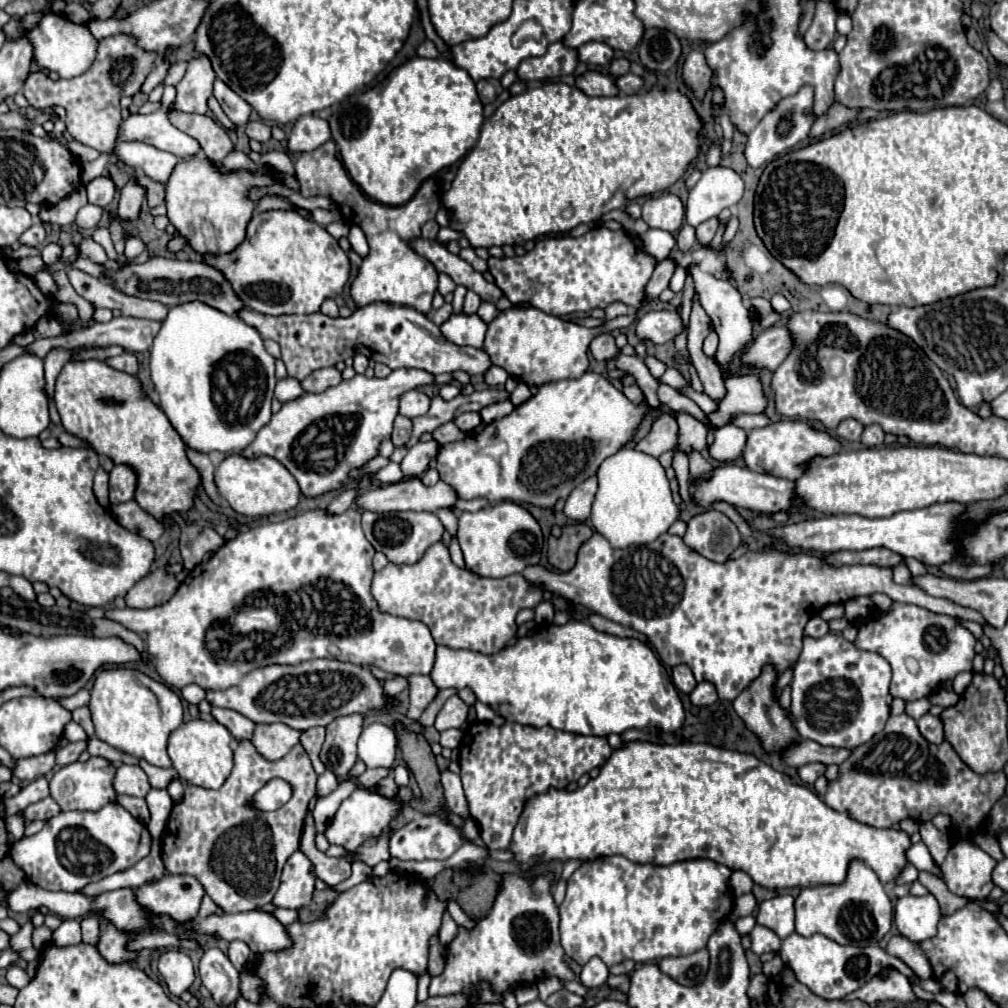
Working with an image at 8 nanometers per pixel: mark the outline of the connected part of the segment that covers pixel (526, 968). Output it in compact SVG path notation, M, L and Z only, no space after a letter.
M501 874L501 888L491 910L481 916L473 918L475 926L467 930L465 926L457 928L457 936L447 946L445 970L439 976L431 978L429 996L449 996L459 992L477 992L481 982L487 982L495 994L511 990L521 984L533 984L539 976L557 976L565 982L575 978L573 968L565 962L565 952L559 942L559 908L551 896L553 874L543 874L535 878L525 878L519 874Z

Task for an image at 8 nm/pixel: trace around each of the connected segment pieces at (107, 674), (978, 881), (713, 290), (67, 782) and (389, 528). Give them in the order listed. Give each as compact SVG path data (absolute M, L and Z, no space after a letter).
M133 668L101 670L91 690L89 710L97 738L135 758L145 758L149 764L159 768L171 766L167 756L167 738L183 722L183 704L169 686Z
M967 840L967 854L947 854L941 864L943 882L957 896L987 900L989 892L995 888L991 880L995 866L997 860L993 860L973 840Z
M695 262L689 264L689 272L693 276L693 282L695 282L695 290L699 292L701 296L701 306L705 308L707 316L711 318L713 322L713 330L717 332L719 336L719 348L717 348L717 354L715 354L715 362L723 368L729 368L733 358L737 354L741 354L745 350L745 346L749 342L753 342L753 316L751 312L743 306L741 302L741 294L725 280L717 280L715 276L707 274L707 272L701 272L699 266Z
M91 756L87 762L73 762L57 770L49 782L53 800L61 806L61 810L91 810L97 812L103 806L117 800L115 792L115 772L117 768L103 756Z
M371 510L363 512L363 532L367 540L395 564L415 564L423 552L443 536L443 530L441 520L431 512L393 512L393 516Z

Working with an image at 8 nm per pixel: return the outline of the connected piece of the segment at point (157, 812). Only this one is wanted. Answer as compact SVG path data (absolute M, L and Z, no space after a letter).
M151 788L149 796L145 798L149 804L151 820L149 820L149 832L153 838L159 838L163 834L163 828L167 824L173 800L165 788Z

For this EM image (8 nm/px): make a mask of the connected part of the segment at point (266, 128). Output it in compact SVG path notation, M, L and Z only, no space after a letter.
M261 120L259 122L249 122L245 132L247 132L249 138L255 138L259 142L267 142L271 138L271 126L267 122L261 122Z

